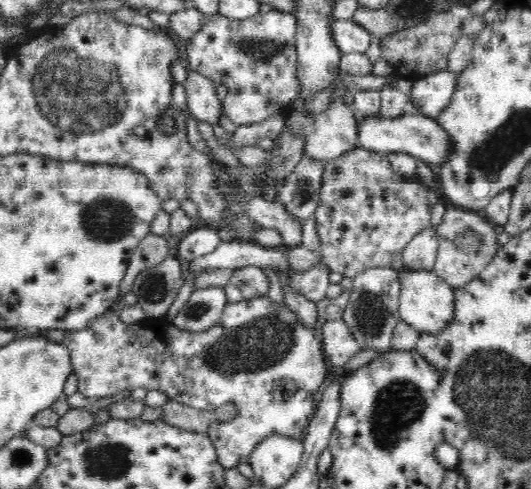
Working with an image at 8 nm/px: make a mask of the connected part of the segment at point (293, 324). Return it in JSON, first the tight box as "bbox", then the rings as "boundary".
{"bbox":[62,298,327,468],"boundary":[[[271,298],[255,299],[251,303],[231,304],[229,301],[225,304],[223,316],[219,320],[219,324],[213,325],[207,332],[199,332],[199,334],[192,334],[191,332],[184,332],[173,326],[170,317],[162,320],[146,320],[144,323],[140,321],[137,324],[126,324],[118,316],[114,310],[109,309],[100,319],[97,319],[85,331],[70,334],[65,332],[65,338],[62,341],[65,344],[67,351],[70,353],[72,362],[72,373],[77,376],[78,391],[85,395],[88,400],[97,400],[106,396],[113,396],[127,388],[145,388],[145,390],[160,390],[169,396],[169,401],[177,402],[195,409],[203,409],[206,411],[213,411],[215,408],[224,405],[235,405],[237,407],[237,416],[233,420],[227,422],[218,421],[213,422],[206,432],[215,447],[217,458],[224,468],[233,468],[240,462],[248,462],[253,454],[253,450],[269,436],[281,435],[282,438],[291,438],[293,440],[302,440],[305,432],[308,430],[308,425],[313,419],[316,409],[318,394],[321,384],[325,382],[327,376],[327,364],[325,363],[325,356],[323,353],[322,341],[319,333],[313,327],[307,327],[295,314],[290,306],[284,304],[277,304]]]}

